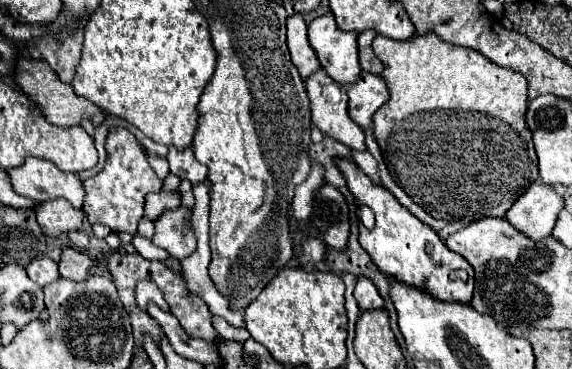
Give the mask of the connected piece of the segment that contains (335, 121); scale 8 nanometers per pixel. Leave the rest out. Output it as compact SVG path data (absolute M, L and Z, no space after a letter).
M323 70L313 72L311 76L307 76L305 80L305 90L309 96L309 104L311 104L311 116L313 116L313 124L325 132L327 136L339 140L341 144L355 148L355 150L365 150L365 136L363 130L353 124L353 120L347 114L347 88L343 84L337 84L335 80L331 80L329 76L325 76Z

